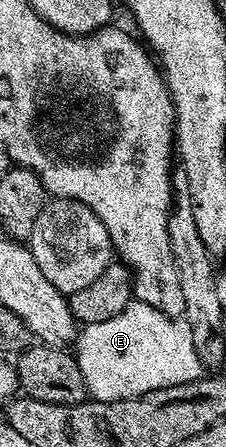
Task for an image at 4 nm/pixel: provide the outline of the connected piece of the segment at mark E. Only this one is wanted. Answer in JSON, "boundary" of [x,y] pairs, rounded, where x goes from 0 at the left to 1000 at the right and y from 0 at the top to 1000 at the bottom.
{"boundary":[[[606,669],[580,671],[575,682],[531,696],[531,705],[460,714],[460,723],[358,729],[336,754],[341,772],[345,826],[376,843],[385,881],[420,897],[562,897],[655,875],[867,852],[903,834],[832,723],[814,714],[726,705],[690,696],[690,687],[655,687],[655,678]]]}

